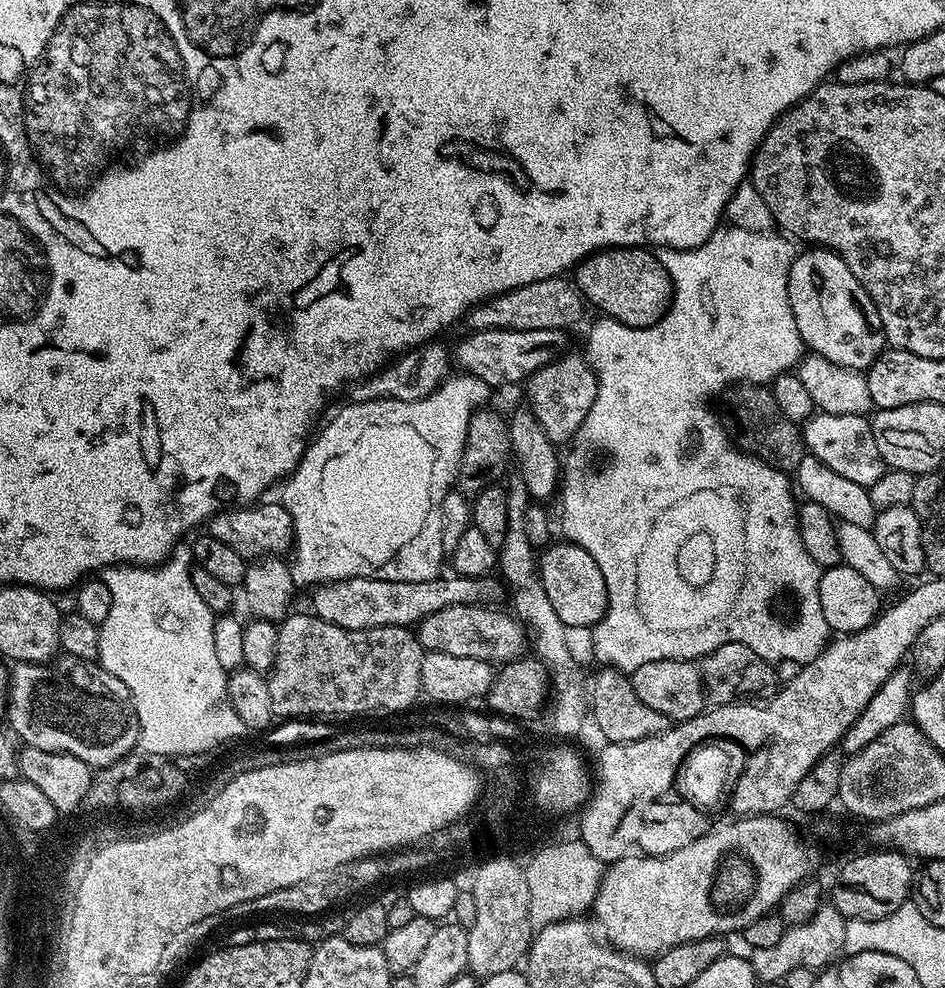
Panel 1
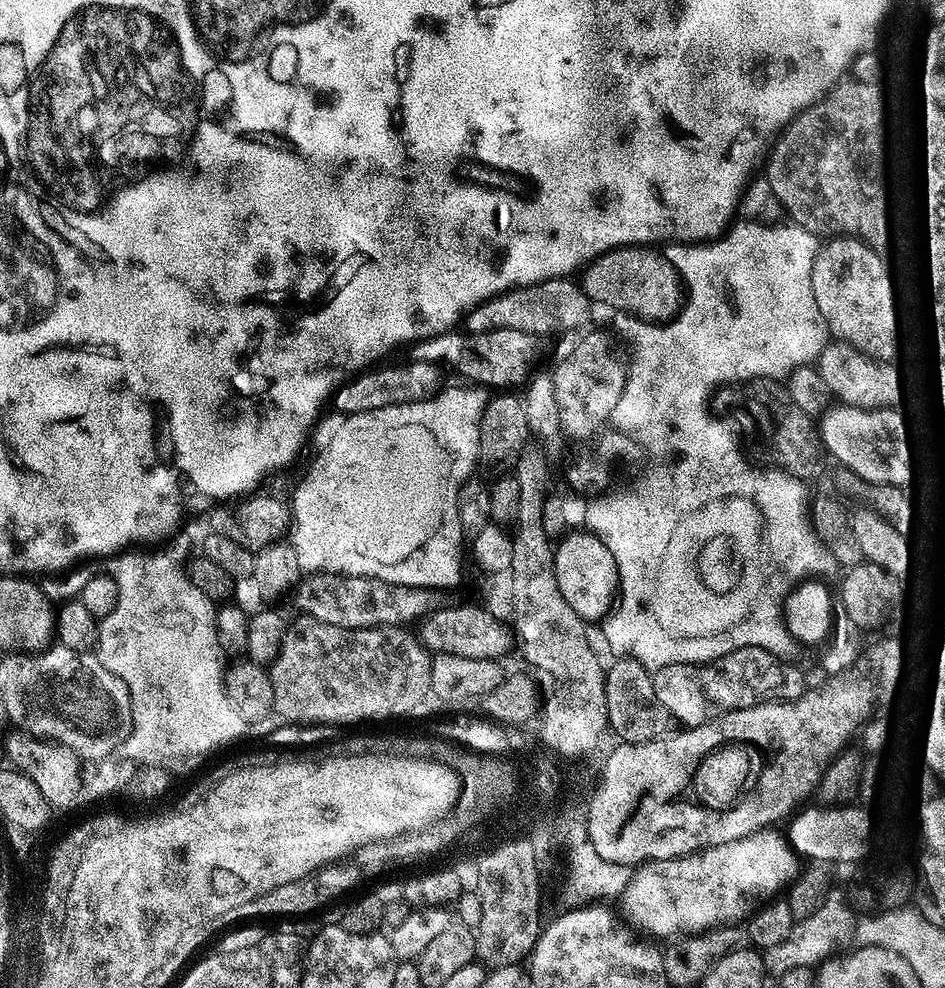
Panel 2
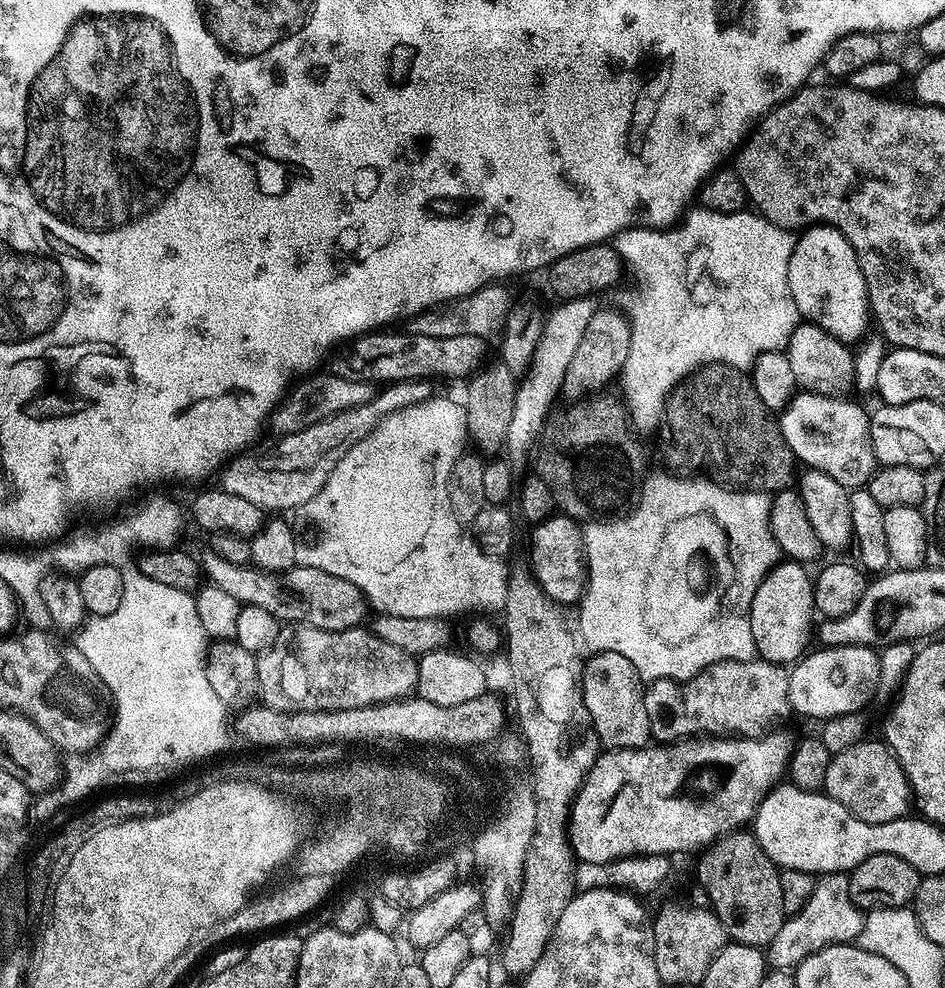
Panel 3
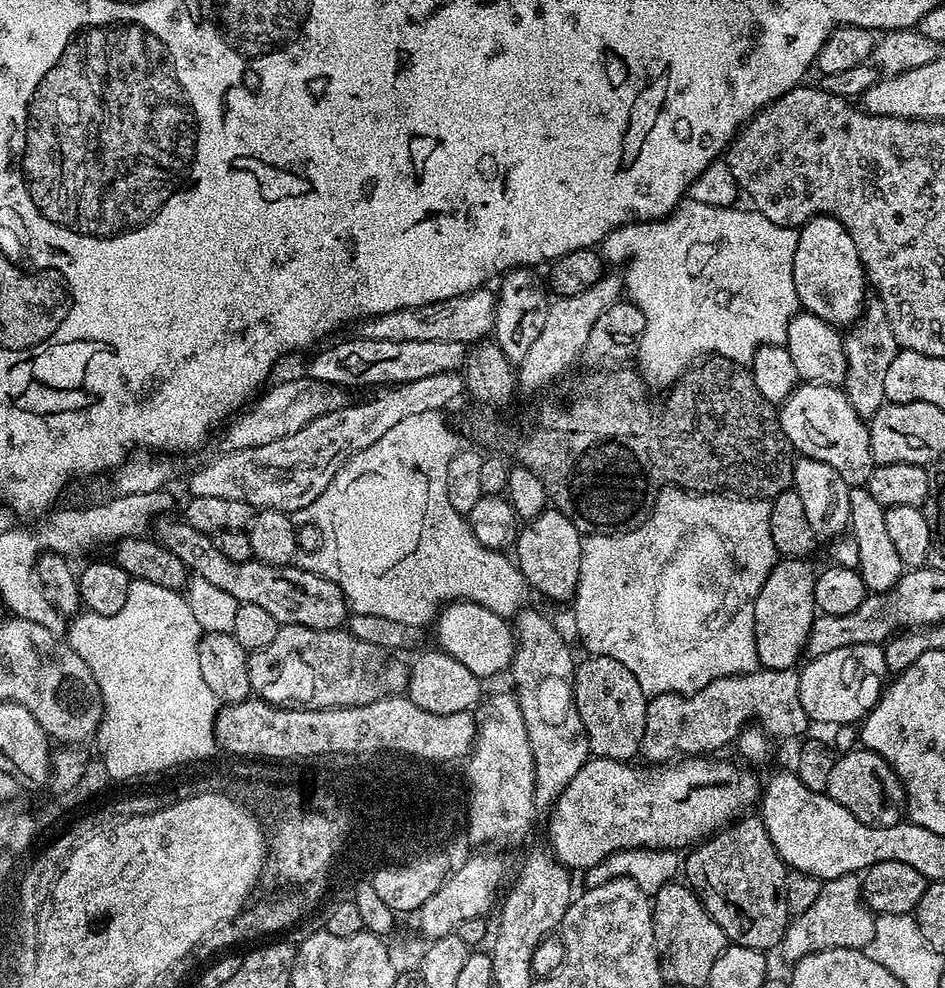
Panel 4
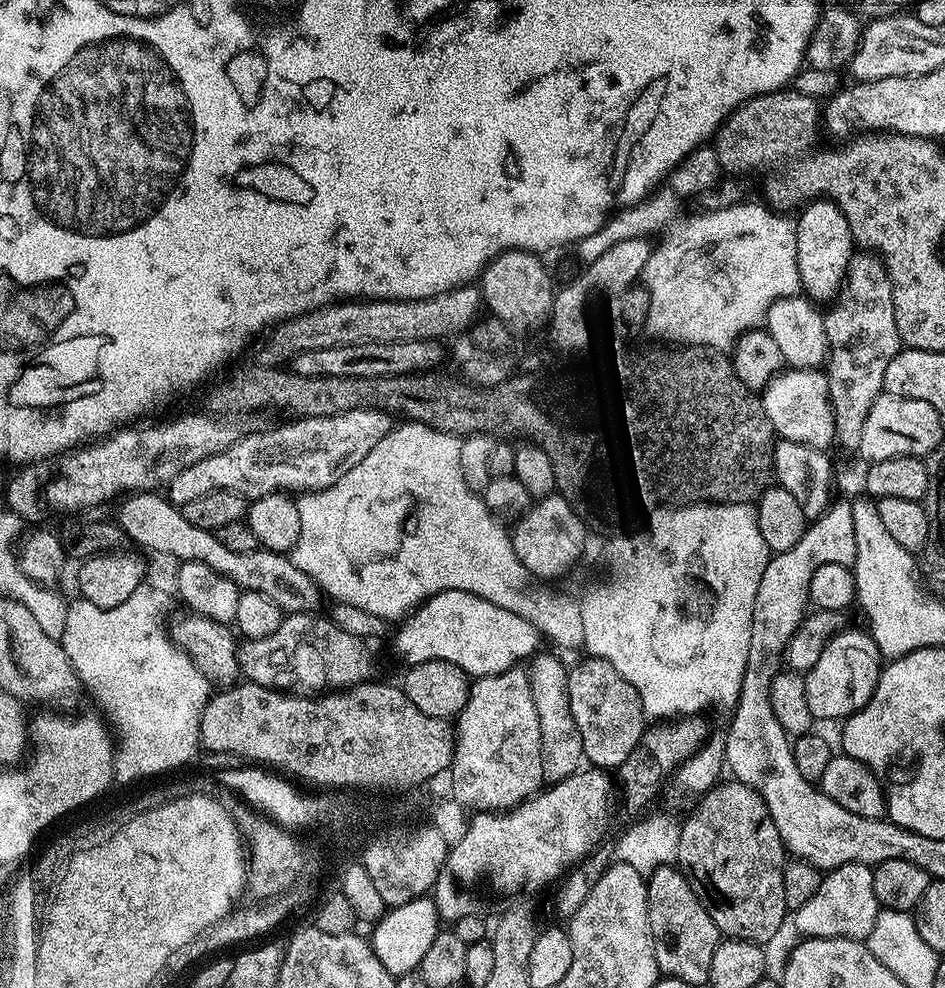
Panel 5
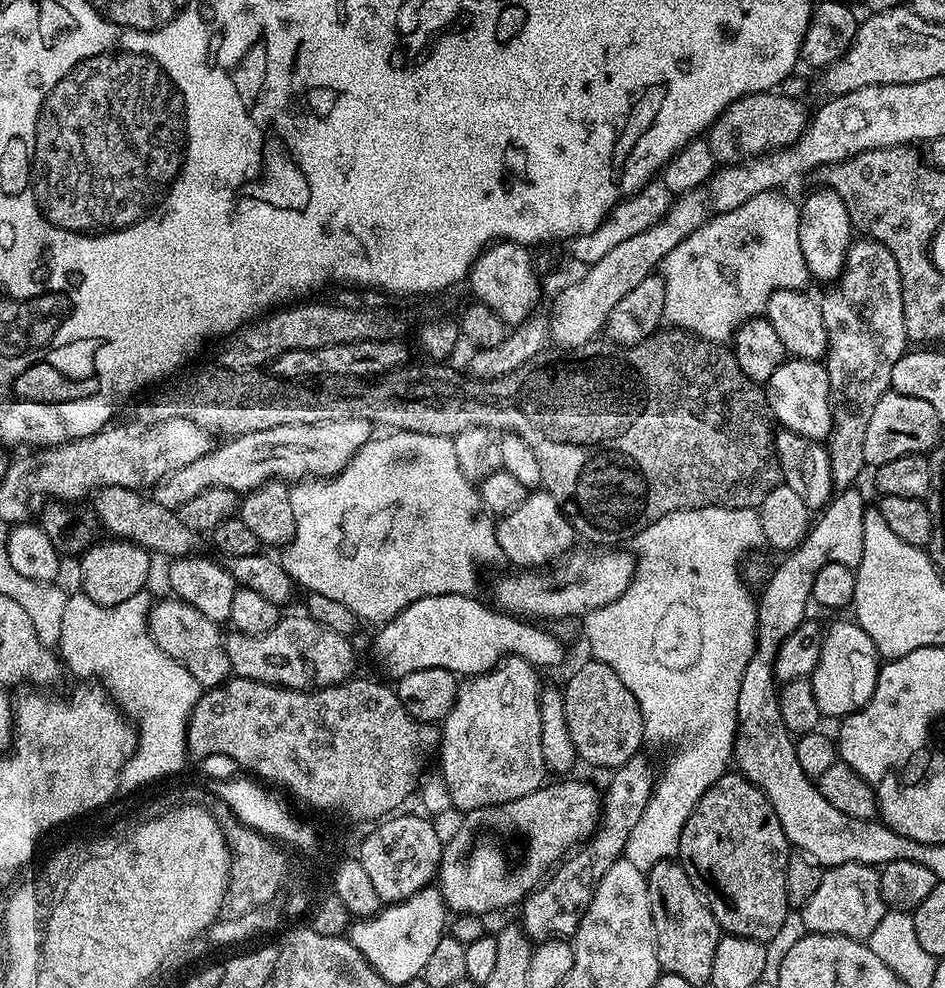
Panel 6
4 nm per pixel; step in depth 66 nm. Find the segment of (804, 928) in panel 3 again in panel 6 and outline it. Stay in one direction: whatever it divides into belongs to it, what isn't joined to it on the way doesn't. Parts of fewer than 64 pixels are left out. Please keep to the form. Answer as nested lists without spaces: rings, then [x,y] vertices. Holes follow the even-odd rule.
[[[834,864],[831,865],[823,873],[821,878],[821,882],[818,885],[818,890],[815,891],[813,895],[811,895],[810,900],[804,904],[804,907],[799,909],[798,916],[801,916],[804,919],[804,924],[809,933],[817,932],[818,934],[822,934],[823,936],[848,936],[851,940],[859,940],[861,942],[867,941],[868,936],[870,934],[874,934],[874,926],[878,926],[878,922],[882,922],[882,918],[884,917],[884,913],[886,911],[886,905],[884,903],[884,899],[882,898],[882,894],[880,893],[880,874],[879,871],[871,864]]]

